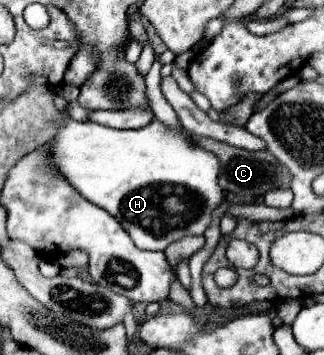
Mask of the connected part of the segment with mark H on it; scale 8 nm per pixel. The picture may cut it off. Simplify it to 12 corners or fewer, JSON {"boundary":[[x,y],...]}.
{"boundary":[[67,112],[53,164],[135,246],[201,236],[219,158],[183,126]]}

